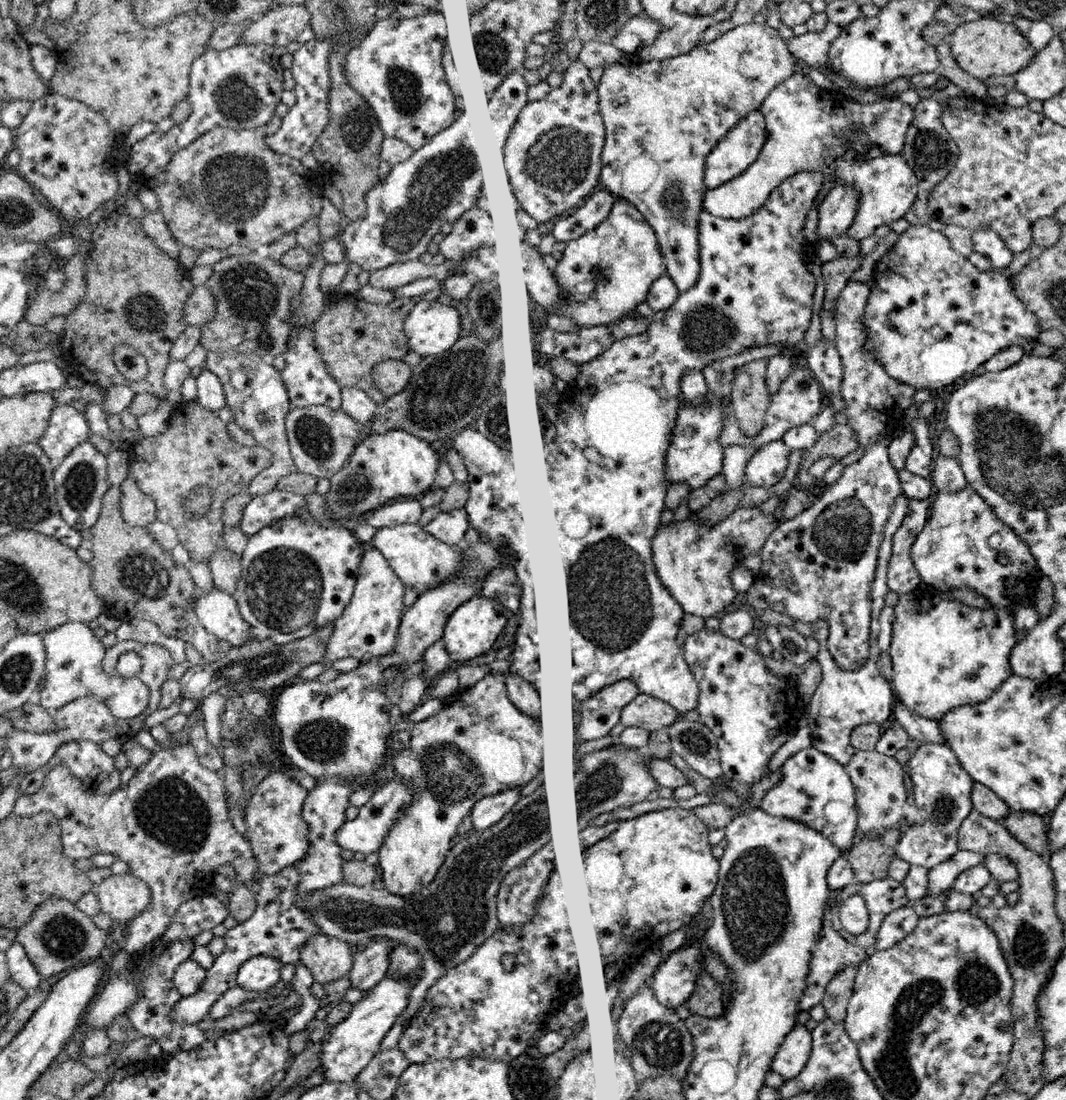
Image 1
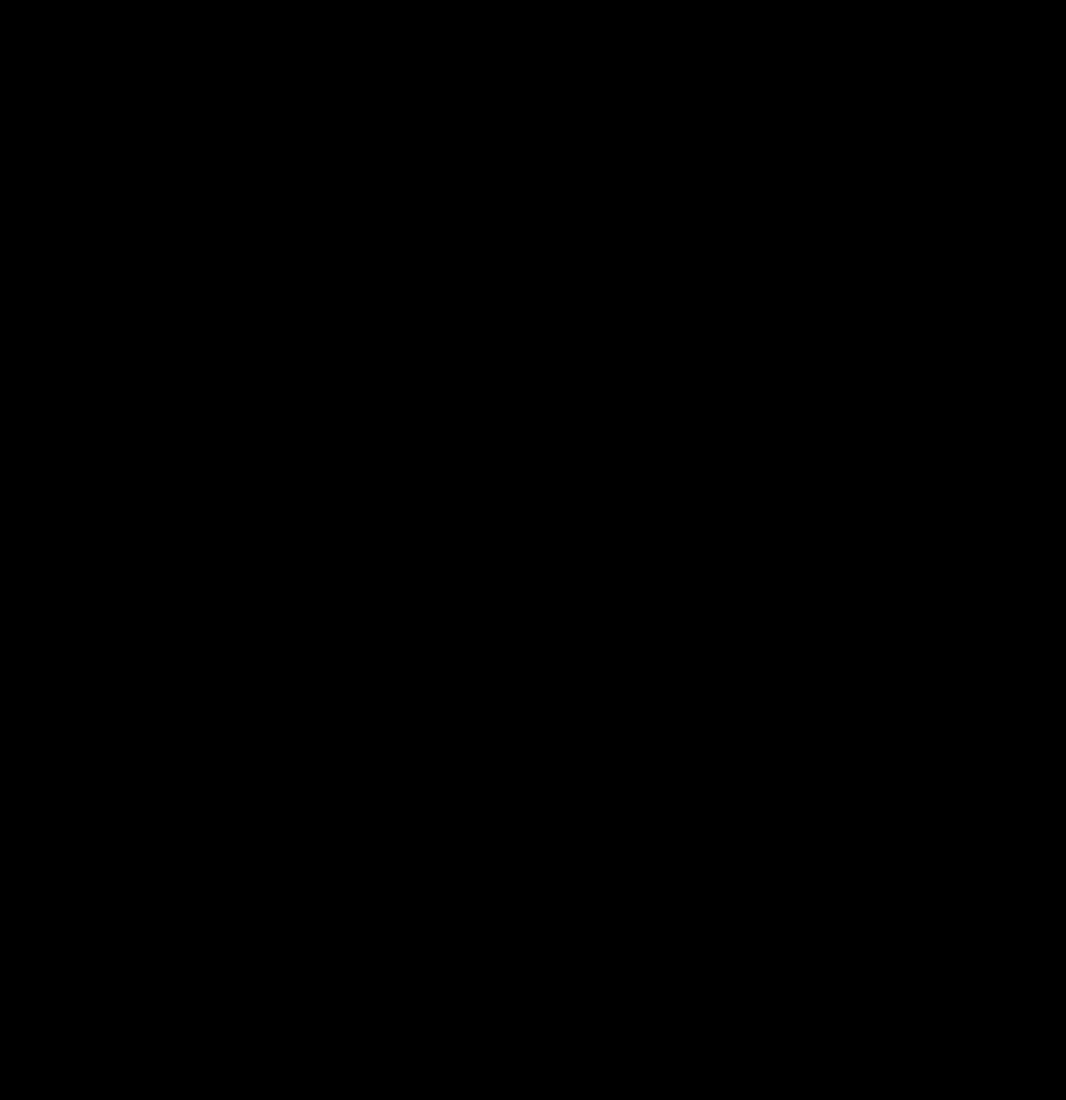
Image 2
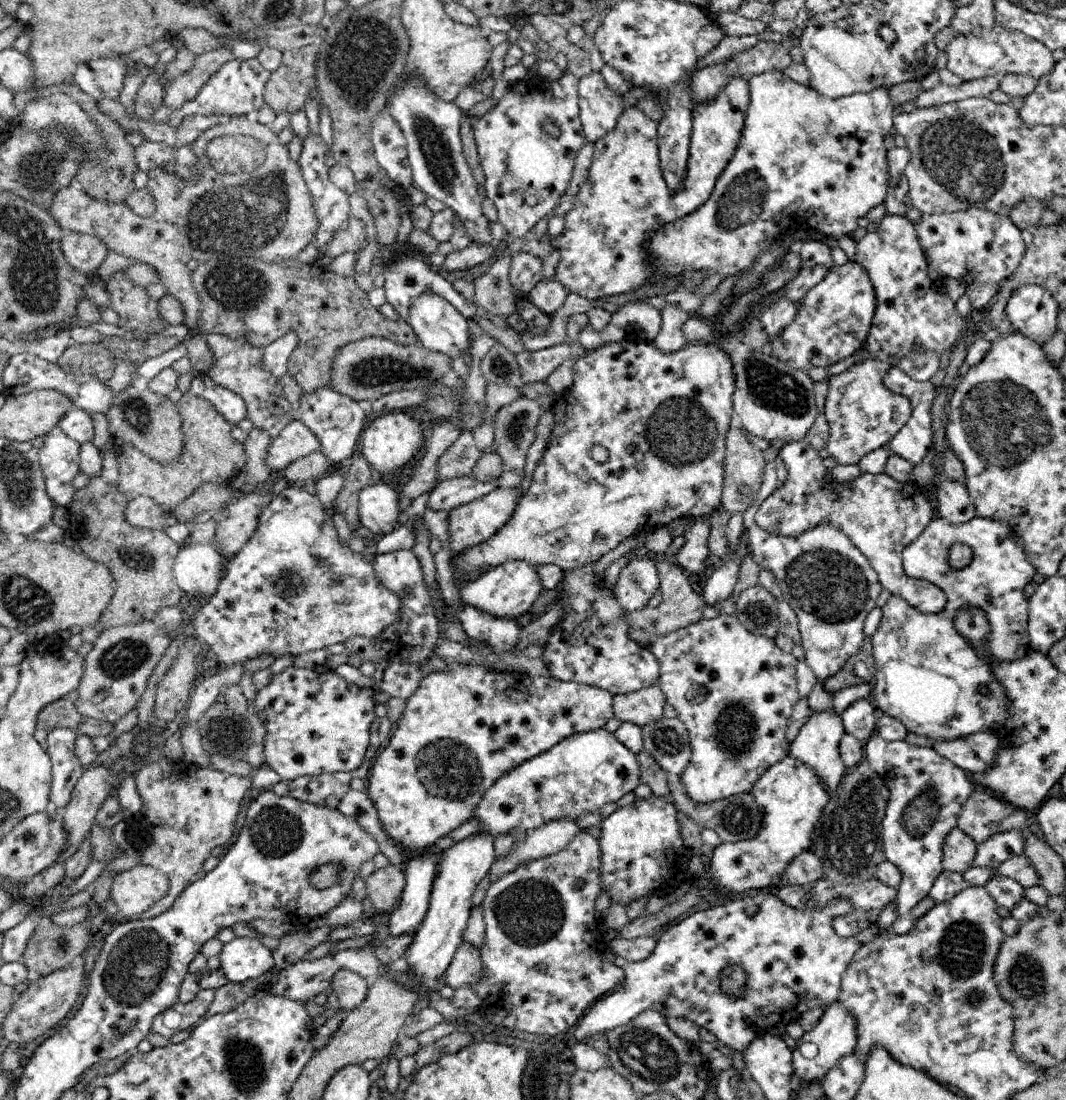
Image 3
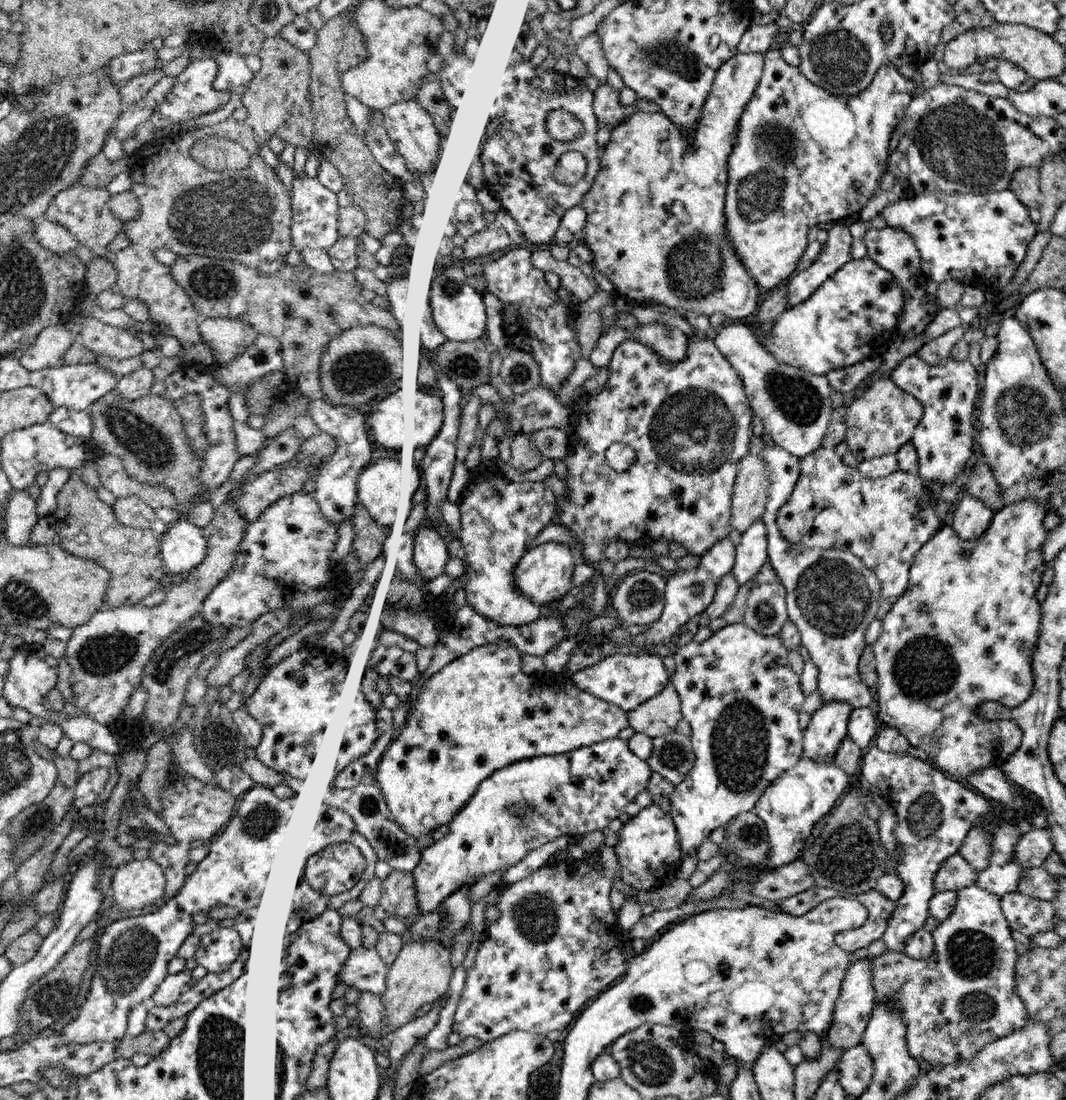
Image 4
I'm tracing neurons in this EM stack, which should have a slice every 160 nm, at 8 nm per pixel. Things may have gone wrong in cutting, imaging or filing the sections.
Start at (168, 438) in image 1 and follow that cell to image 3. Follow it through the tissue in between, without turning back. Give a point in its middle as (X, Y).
(210, 455)

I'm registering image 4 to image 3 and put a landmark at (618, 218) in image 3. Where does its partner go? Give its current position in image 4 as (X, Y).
(637, 216)

